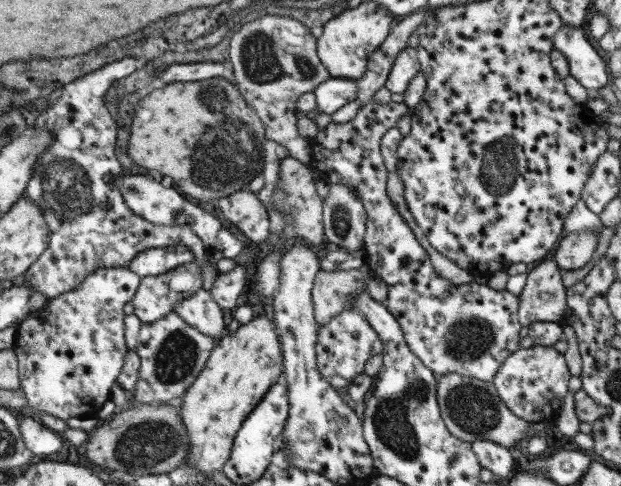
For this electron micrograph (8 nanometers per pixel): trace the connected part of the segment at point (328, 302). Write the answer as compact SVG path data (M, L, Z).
M365 263L349 270L334 270L316 272L311 289L313 316L316 325L323 326L334 315L345 308L349 295L361 291L366 285L366 279L371 276Z

